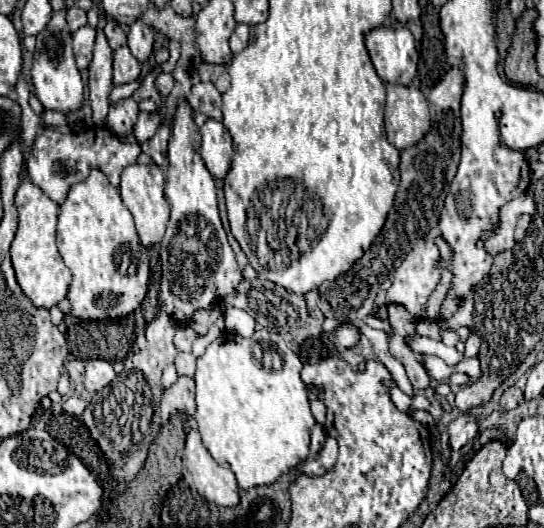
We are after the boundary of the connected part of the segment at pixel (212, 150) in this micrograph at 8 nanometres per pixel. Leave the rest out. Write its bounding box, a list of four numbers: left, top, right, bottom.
[199,118,233,180]

